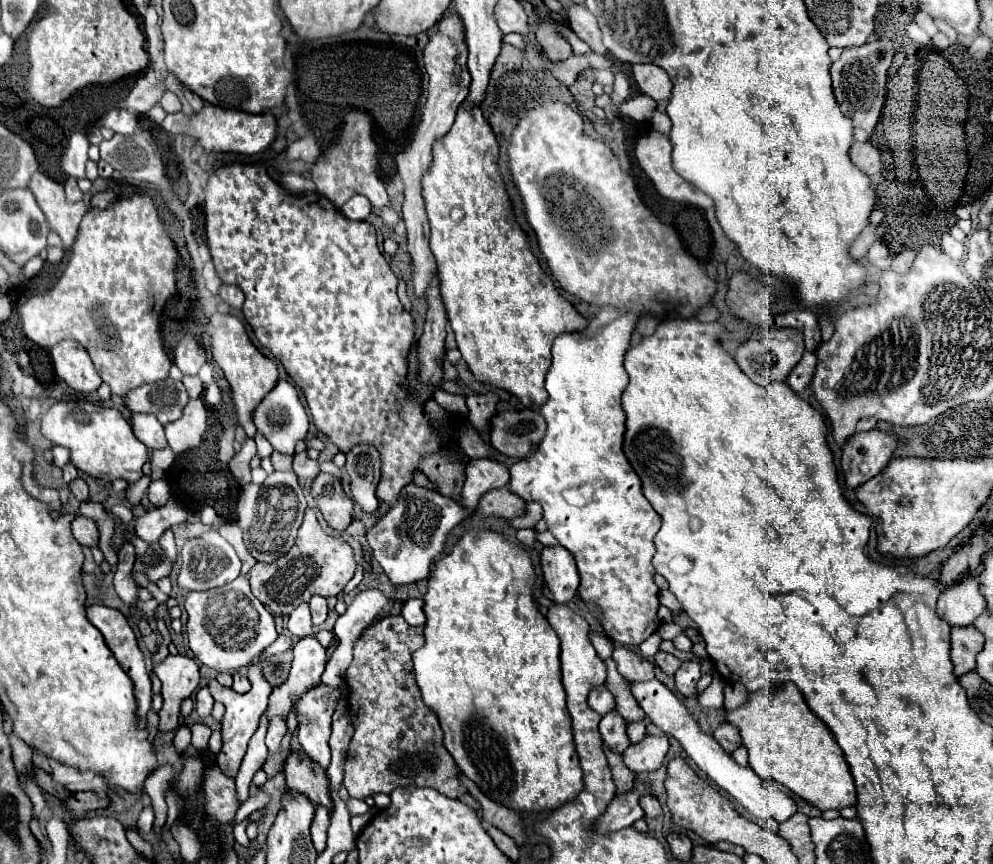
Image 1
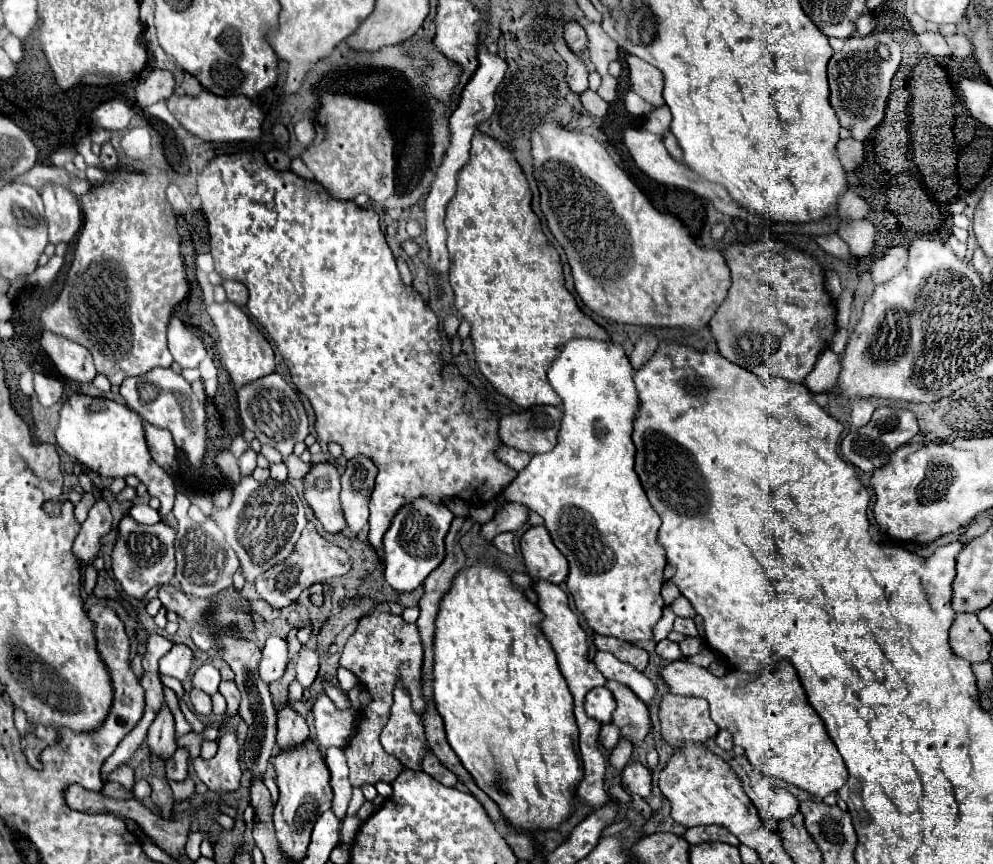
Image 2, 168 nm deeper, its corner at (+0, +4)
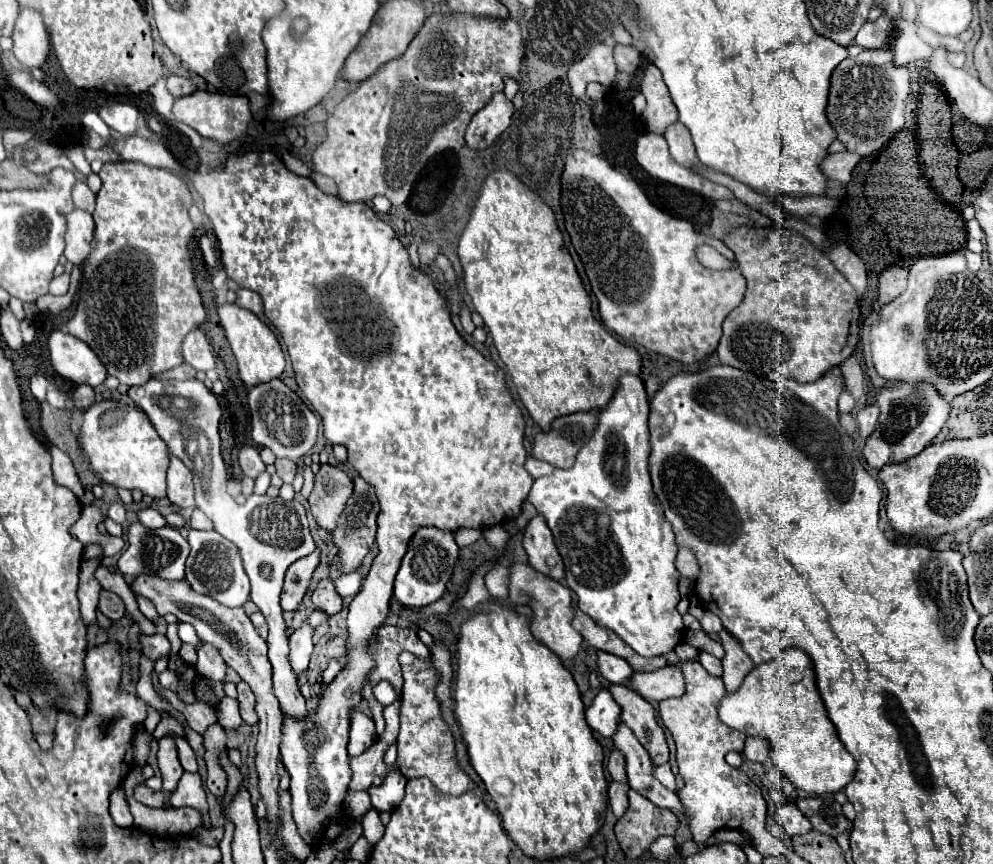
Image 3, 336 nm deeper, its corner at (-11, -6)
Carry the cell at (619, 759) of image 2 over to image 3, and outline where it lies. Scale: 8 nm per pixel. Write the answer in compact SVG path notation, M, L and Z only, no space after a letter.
M612 782L610 788L608 788L608 800L610 800L610 806L612 806L612 812L616 818L620 818L624 812L626 812L626 806L628 806L628 794L630 786L626 782Z

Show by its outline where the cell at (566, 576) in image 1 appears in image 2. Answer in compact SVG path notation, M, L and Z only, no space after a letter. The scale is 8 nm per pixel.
M545 526L529 528L521 536L519 546L521 546L521 554L531 578L545 578L553 584L565 582L569 574L567 560L549 540Z

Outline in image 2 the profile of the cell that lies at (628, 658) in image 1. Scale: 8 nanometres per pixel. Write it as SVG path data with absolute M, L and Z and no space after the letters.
M593 634L593 644L597 646L597 650L607 650L615 654L621 662L631 664L639 672L643 672L647 666L647 652L635 644L617 640L613 636L601 636L601 634Z

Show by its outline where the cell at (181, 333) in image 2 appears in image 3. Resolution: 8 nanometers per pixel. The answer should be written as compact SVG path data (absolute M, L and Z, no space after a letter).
M192 330L184 342L182 342L182 356L184 356L184 362L190 364L194 370L200 370L200 372L208 372L214 368L214 354L212 354L212 348L206 340L206 336L202 334L202 330Z

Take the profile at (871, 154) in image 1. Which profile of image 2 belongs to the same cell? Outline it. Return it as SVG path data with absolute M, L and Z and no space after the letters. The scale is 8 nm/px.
M853 138L839 140L837 152L839 152L839 160L845 170L855 170L863 162L863 144Z

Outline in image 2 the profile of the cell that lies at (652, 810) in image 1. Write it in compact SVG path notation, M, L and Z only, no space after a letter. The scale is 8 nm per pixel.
M629 758L623 768L623 784L631 794L639 794L647 798L651 794L651 772L645 764Z

